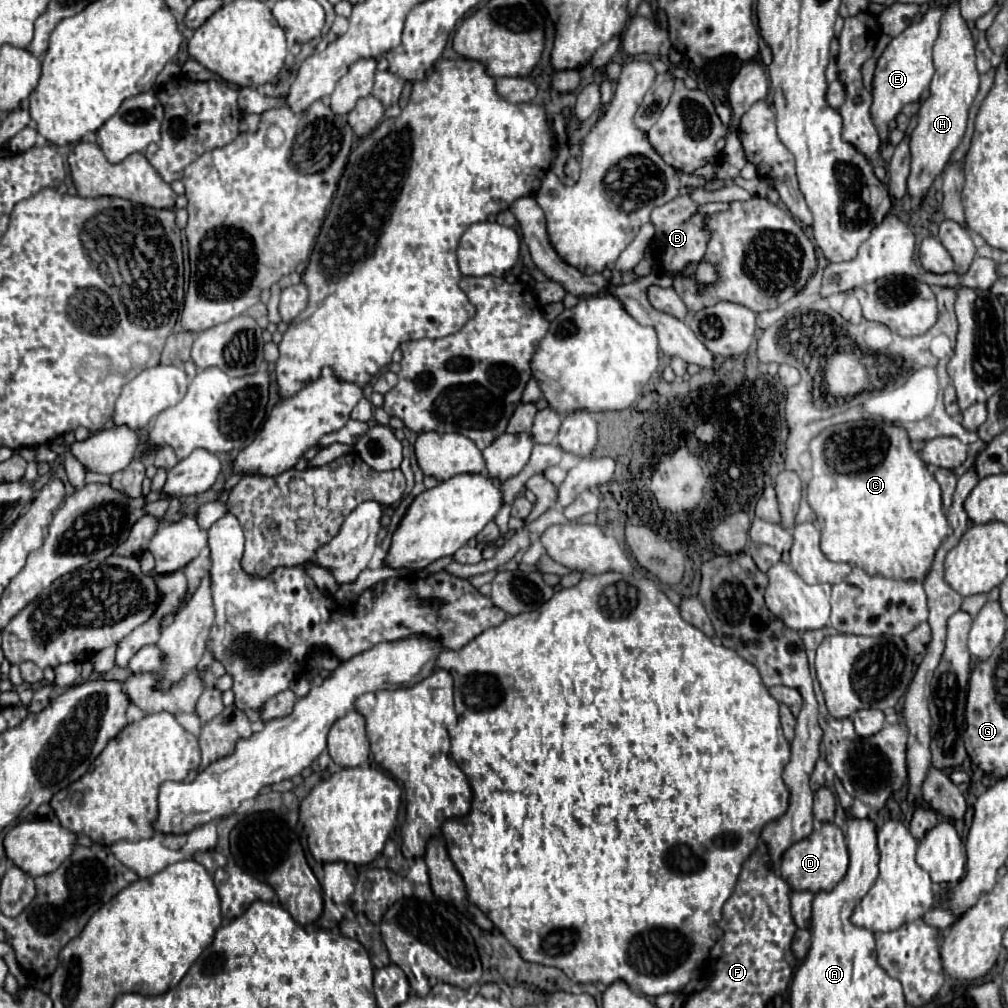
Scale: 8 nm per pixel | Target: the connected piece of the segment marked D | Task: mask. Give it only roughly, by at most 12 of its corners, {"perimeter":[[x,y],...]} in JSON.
{"perimeter":[[821,823],[779,873],[793,891],[831,891],[847,873],[843,831]]}

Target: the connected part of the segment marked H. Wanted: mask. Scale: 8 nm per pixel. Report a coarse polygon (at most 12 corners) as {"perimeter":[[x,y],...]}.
{"perimeter":[[951,1],[911,133],[919,199],[963,139],[979,91],[975,41]]}

